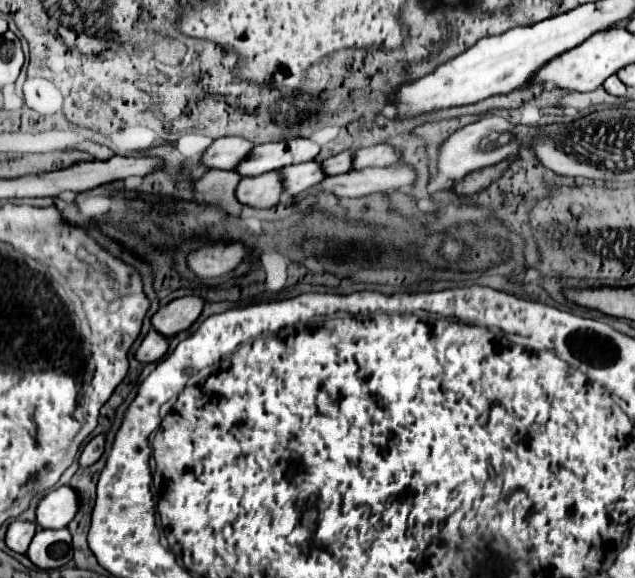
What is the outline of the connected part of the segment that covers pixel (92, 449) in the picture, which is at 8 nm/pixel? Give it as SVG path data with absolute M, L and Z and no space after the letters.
M105 435L93 437L93 439L85 445L85 449L83 449L83 453L81 453L81 457L79 457L79 465L81 465L81 467L93 465L93 463L103 455L103 447L105 447Z

